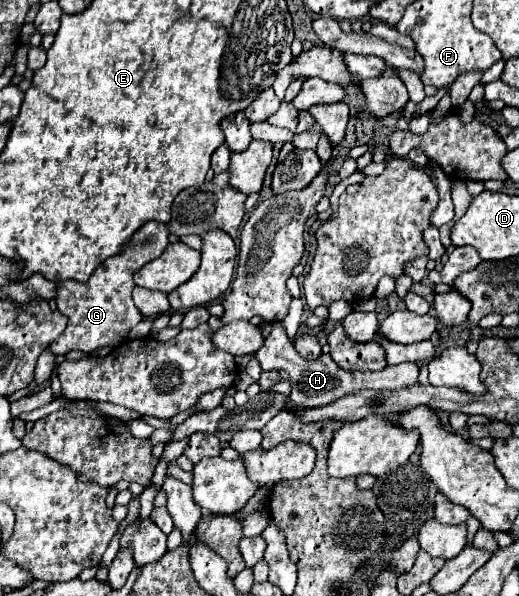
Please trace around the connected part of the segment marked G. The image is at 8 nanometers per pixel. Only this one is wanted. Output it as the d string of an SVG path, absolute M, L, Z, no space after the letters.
M150 221L148 225L138 229L136 237L132 237L132 247L124 247L124 253L118 253L116 257L106 259L92 273L88 283L60 281L56 303L58 303L58 311L68 317L68 325L64 333L48 345L48 351L52 351L54 355L66 355L68 351L74 351L74 349L82 353L90 353L106 345L116 347L122 341L122 335L142 321L142 315L132 301L132 289L134 289L132 275L148 261L162 255L162 251L170 243L168 237L170 237L168 225Z

